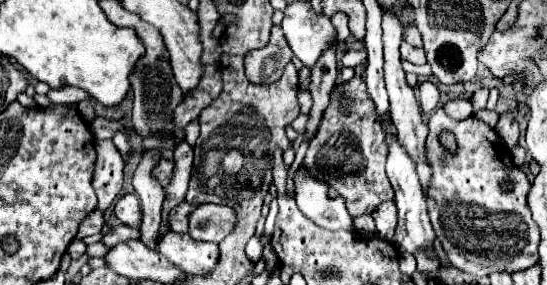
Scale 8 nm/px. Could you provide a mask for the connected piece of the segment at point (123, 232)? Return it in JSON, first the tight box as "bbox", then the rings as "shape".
{"bbox":[102,224,140,248],"shape":[[[118,224],[116,230],[112,230],[110,234],[106,234],[102,242],[112,248],[112,246],[116,246],[120,242],[128,242],[128,240],[140,240],[140,230],[124,226],[124,224]]]}

